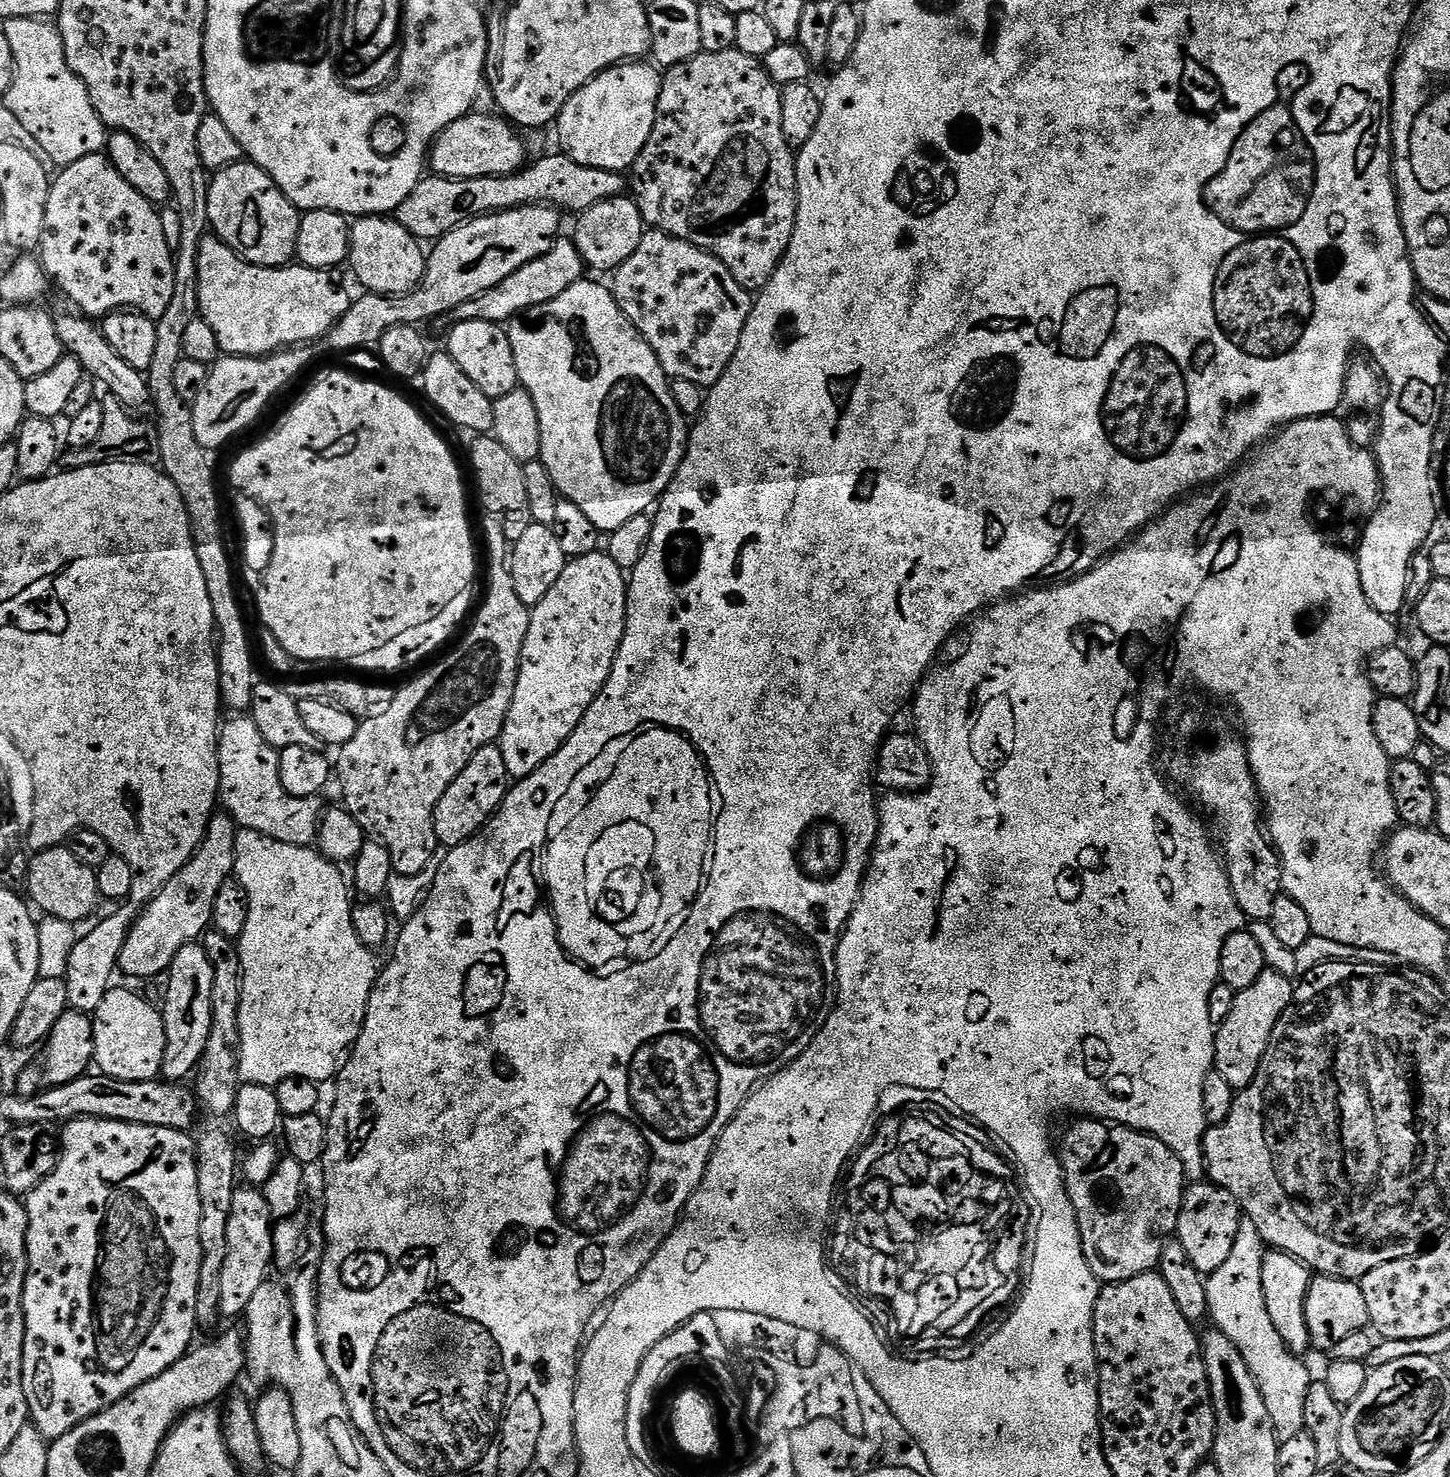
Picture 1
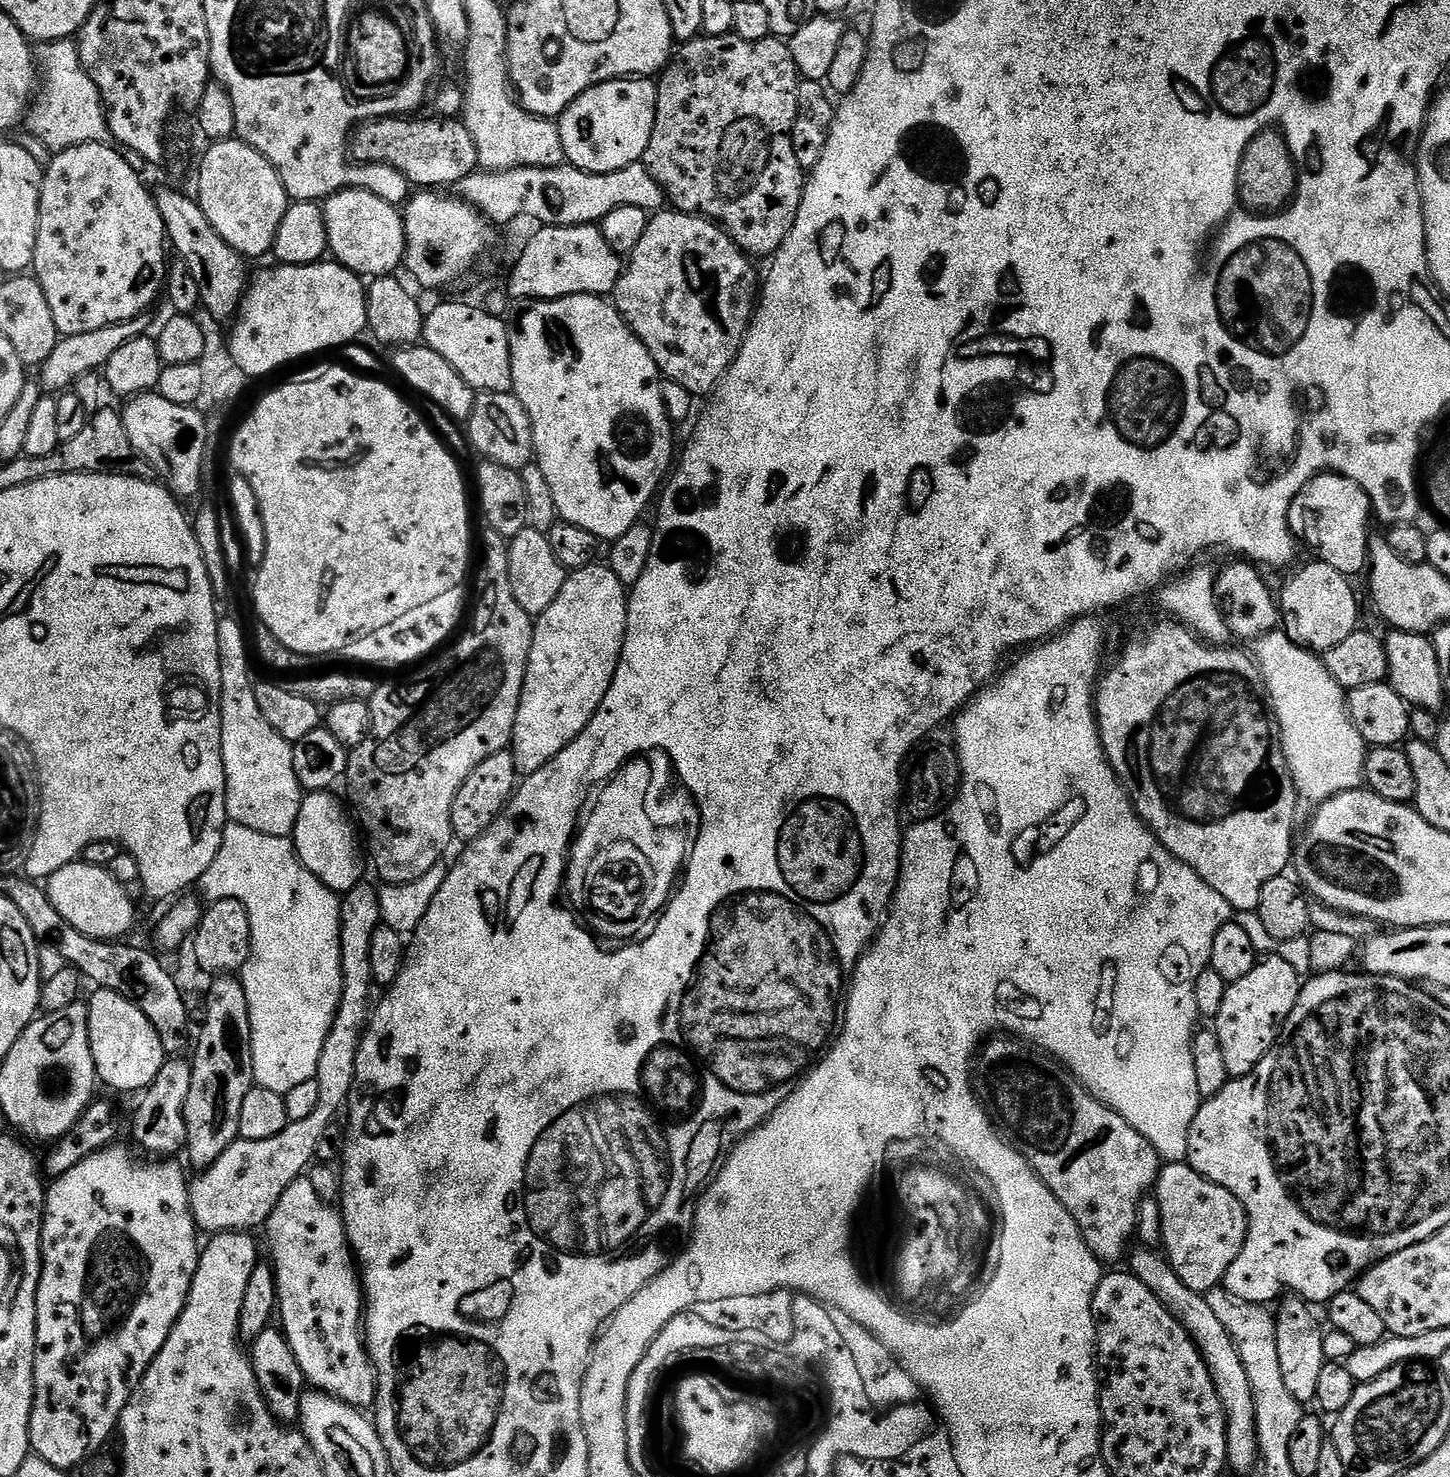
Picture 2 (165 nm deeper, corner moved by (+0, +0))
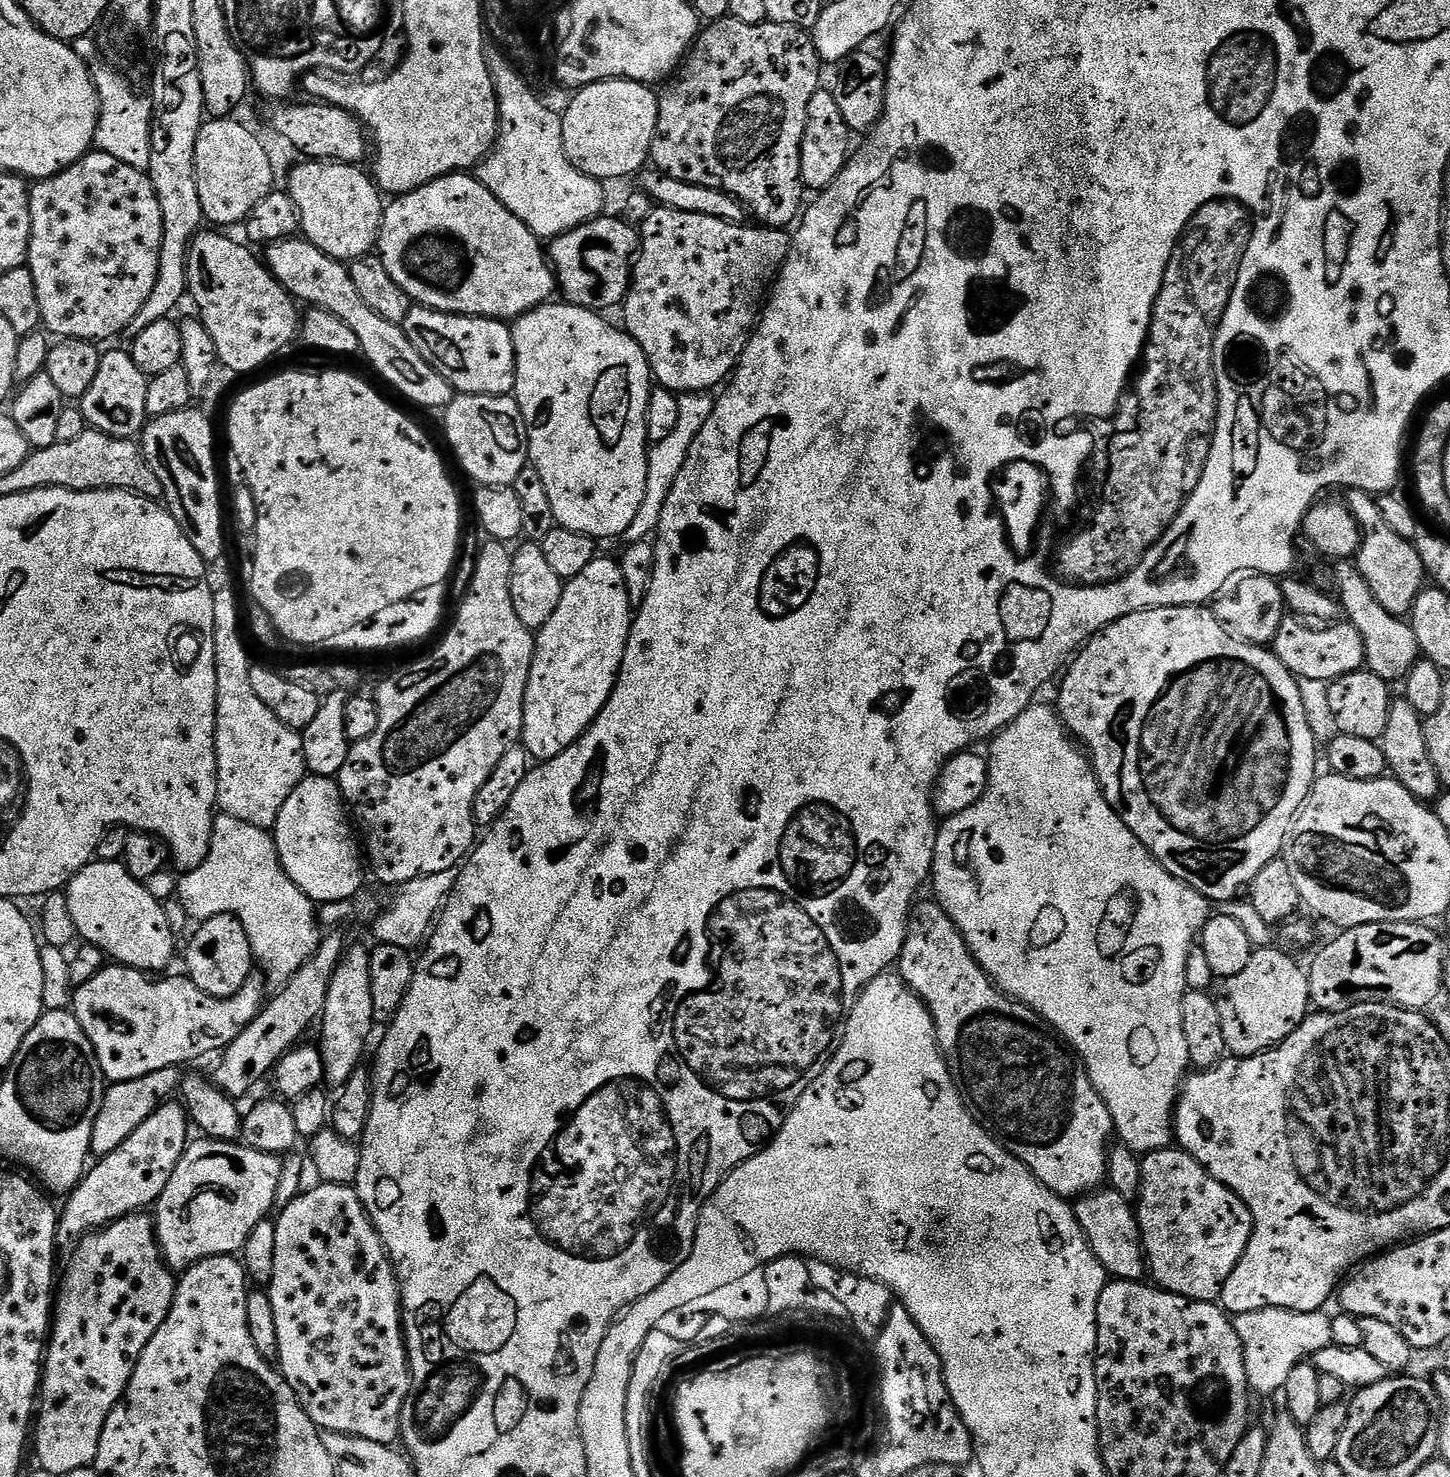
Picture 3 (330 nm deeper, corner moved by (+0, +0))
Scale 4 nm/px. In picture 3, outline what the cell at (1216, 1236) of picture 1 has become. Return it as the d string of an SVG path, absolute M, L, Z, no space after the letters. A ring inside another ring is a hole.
M1169 1146L1149 1152L1140 1161L1142 1186L1138 1197L1140 1239L1144 1245L1146 1268L1159 1287L1191 1300L1219 1301L1226 1278L1238 1266L1252 1237L1252 1215L1247 1206L1222 1182L1213 1178L1189 1152Z

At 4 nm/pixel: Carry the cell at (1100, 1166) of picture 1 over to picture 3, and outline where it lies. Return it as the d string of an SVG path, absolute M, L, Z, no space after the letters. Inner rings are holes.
M932 898L922 900L913 903L912 910L908 913L908 929L906 930L904 945L900 951L898 974L904 979L908 989L915 992L924 1001L928 1011L931 1012L932 1020L936 1023L936 1041L940 1044L940 1053L944 1055L944 1060L947 1062L952 1076L956 1079L956 1087L959 1088L965 1104L968 1105L969 1112L979 1120L983 1128L990 1129L992 1135L999 1140L1001 1146L1007 1152L1019 1158L1054 1194L1065 1198L1079 1198L1099 1189L1106 1180L1108 1153L1110 1151L1108 1139L1113 1139L1114 1125L1110 1110L1106 1106L1106 1102L1102 1102L1098 1090L1094 1090L1094 1086L1088 1077L1088 1071L1084 1069L1084 1064L1080 1057L1062 1039L1060 1033L1047 1024L1034 1010L1030 1010L1024 1004L1018 1003L1017 1000L1013 1000L1011 996L1001 992L993 984L992 979L984 970L983 963L973 958L972 951L966 946L958 926L954 926L954 922L946 914L946 910L940 903Z

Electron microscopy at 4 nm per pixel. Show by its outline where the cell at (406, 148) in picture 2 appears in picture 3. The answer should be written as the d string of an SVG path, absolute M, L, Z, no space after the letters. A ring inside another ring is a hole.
M284 102L269 114L268 120L272 128L293 148L301 152L301 157L308 160L322 160L333 164L363 165L364 155L369 155L370 140L366 135L364 123L353 114L333 104L323 102L307 102L308 104L292 104Z

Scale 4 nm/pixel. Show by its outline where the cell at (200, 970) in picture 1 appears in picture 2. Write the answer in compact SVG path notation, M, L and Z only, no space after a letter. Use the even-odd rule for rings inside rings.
M168 1058L165 1059L162 1070L158 1070L158 1078L154 1078L149 1088L143 1089L136 1117L132 1120L132 1136L136 1139L135 1147L141 1153L152 1158L172 1158L177 1155L175 1152L185 1151L188 1139L184 1111L186 1094L190 1094L191 1073L192 1066L187 1059Z

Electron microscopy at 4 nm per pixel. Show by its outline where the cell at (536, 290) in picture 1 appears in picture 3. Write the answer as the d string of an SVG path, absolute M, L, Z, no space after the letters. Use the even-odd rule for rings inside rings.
M601 214L595 220L588 220L578 225L574 230L557 236L547 245L546 255L556 274L559 291L564 291L563 299L569 304L577 304L583 308L591 308L593 312L603 313L604 308L623 305L624 297L628 295L628 287L632 285L632 269L640 250L640 233L637 225L628 223L619 215Z

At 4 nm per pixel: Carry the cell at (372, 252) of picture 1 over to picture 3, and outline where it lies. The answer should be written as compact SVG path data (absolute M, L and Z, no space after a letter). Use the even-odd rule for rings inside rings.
M322 160L300 162L288 176L286 191L300 215L300 232L322 254L341 262L351 262L369 255L377 247L380 238L380 223L384 217L385 201L373 177L354 164L333 164Z

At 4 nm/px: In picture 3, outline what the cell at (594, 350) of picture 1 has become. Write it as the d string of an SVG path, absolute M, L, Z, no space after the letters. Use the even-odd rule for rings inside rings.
M549 302L530 310L525 316L516 317L511 325L512 341L516 351L516 391L514 399L522 410L522 418L528 431L528 459L531 467L538 470L542 482L546 485L546 494L550 498L550 507L554 510L554 518L559 527L574 530L578 534L596 537L604 542L611 536L623 537L624 531L634 522L634 514L638 514L638 506L642 506L642 494L646 494L646 462L648 461L648 435L646 434L646 406L654 387L652 367L648 364L646 354L642 354L642 346L634 342L634 338L624 331L623 327L611 324L599 312L591 308L583 308L567 302Z

